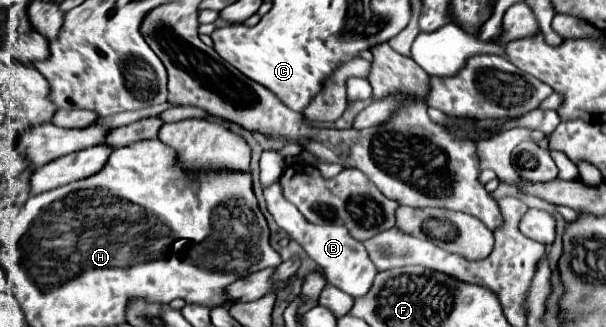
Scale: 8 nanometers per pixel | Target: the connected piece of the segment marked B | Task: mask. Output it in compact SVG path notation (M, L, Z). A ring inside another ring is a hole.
M275 180L271 186L265 188L265 200L267 200L267 208L273 214L275 222L295 240L303 246L303 250L325 270L327 282L331 286L337 286L339 290L343 290L345 294L359 298L365 296L369 292L369 286L373 286L373 278L377 276L377 268L373 266L373 262L369 260L369 254L365 250L365 246L361 242L357 242L345 226L335 226L335 224L325 224L325 226L313 226L309 224L303 214L285 200L285 196L281 196L281 184L279 180Z

